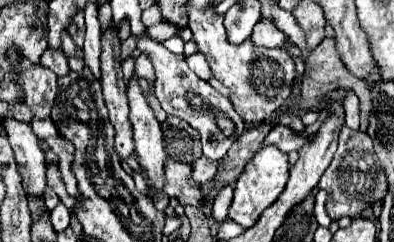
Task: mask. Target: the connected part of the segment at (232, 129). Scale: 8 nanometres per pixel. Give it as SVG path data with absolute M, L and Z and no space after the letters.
M140 39L138 49L148 53L154 69L156 69L156 97L162 105L162 109L168 115L178 115L186 119L198 133L202 141L202 151L208 159L222 159L226 151L232 147L234 139L244 131L242 117L234 111L234 105L222 97L214 87L210 87L204 79L200 79L186 63L184 55L168 51L162 43L156 43L152 39Z

